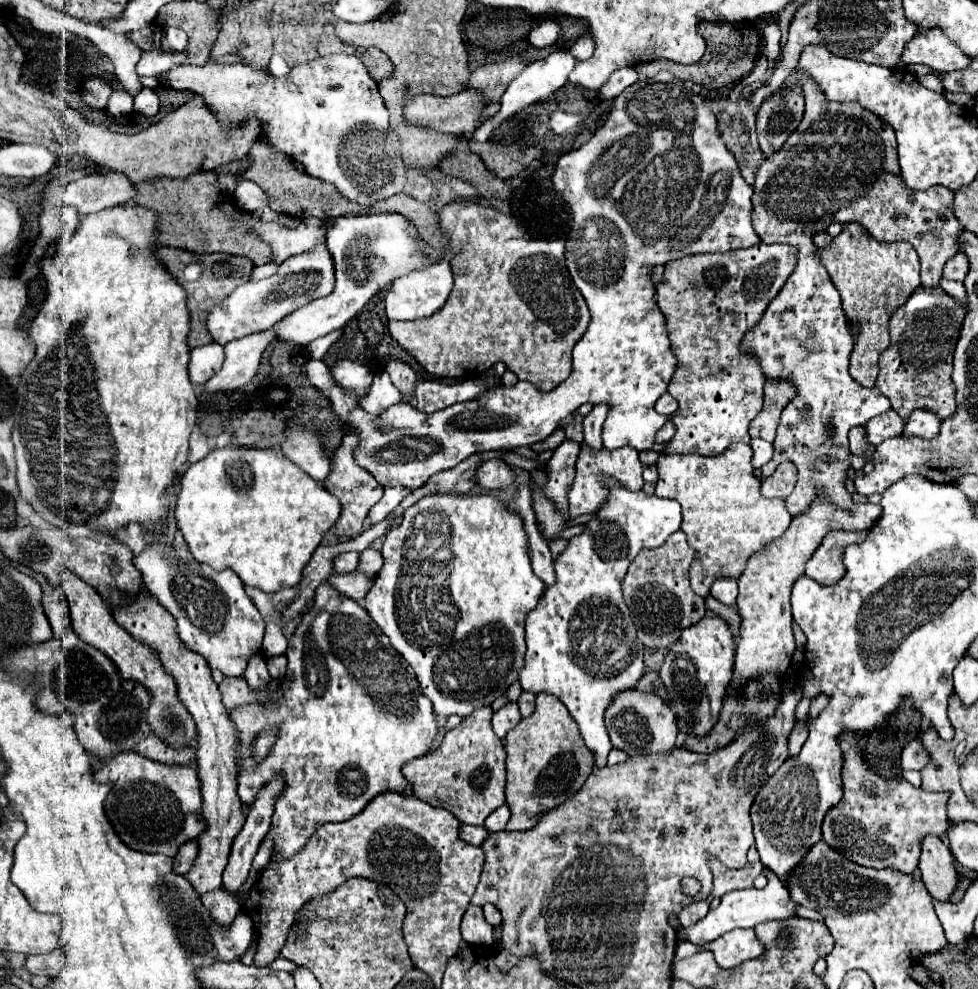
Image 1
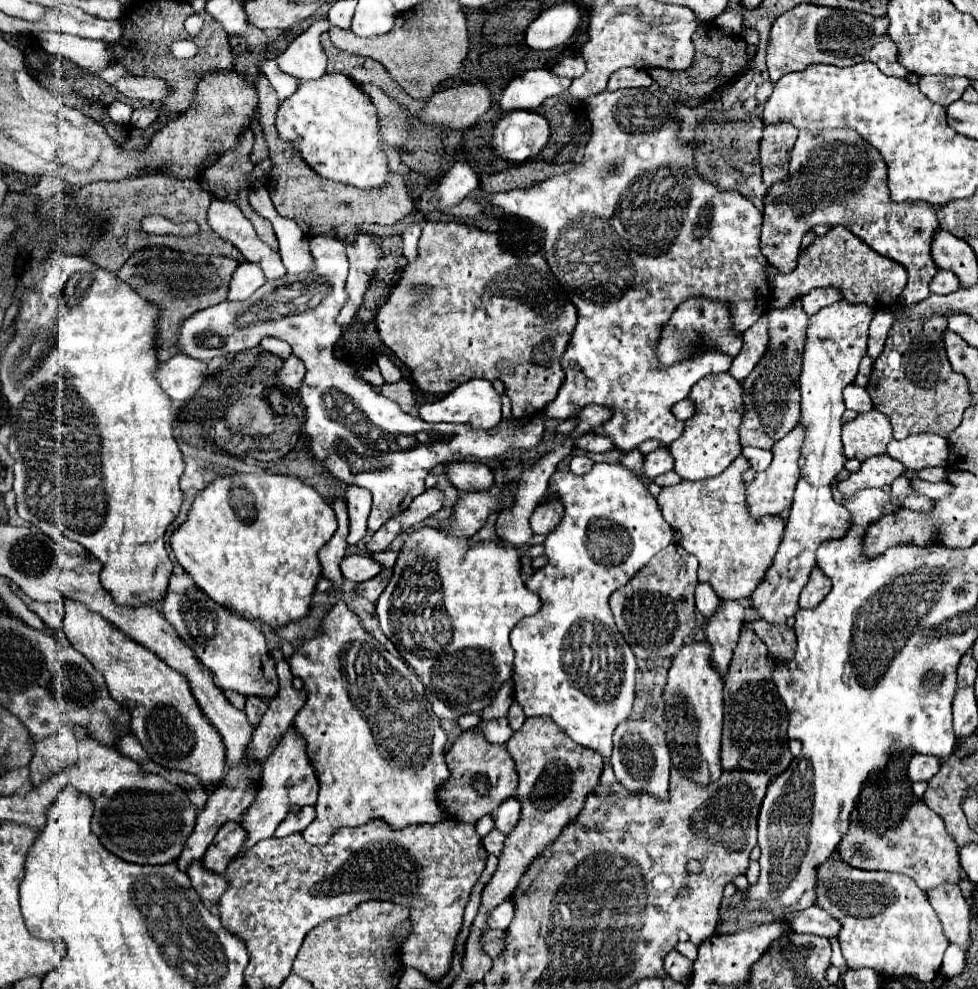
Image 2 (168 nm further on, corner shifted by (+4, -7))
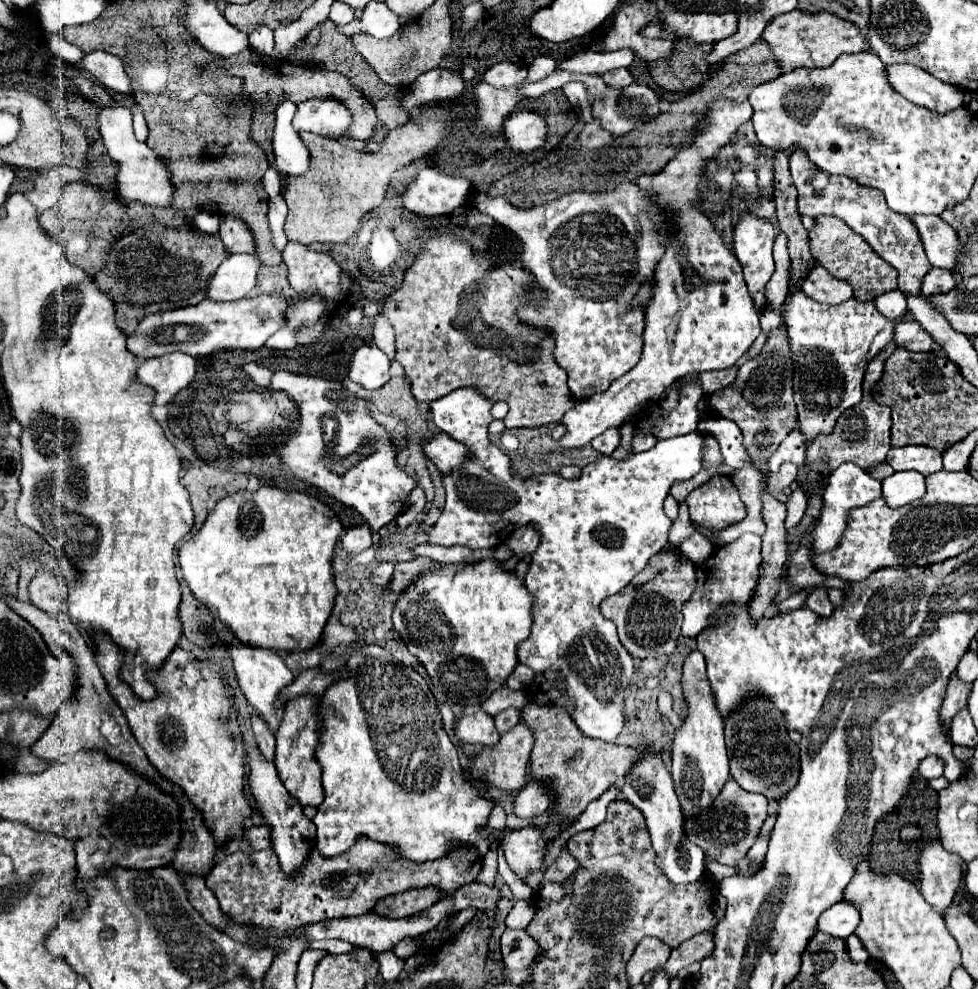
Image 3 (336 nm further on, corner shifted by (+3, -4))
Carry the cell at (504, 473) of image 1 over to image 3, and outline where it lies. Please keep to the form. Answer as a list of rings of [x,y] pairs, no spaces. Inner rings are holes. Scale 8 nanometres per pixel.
[[[445,432],[429,434],[423,440],[423,452],[443,474],[453,468],[459,468],[459,464],[467,460],[467,448],[449,438]]]

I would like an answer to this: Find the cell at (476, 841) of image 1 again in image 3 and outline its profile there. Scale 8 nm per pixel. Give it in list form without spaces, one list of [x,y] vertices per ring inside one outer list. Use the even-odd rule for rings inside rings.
[[[525,826],[521,830],[507,830],[503,840],[503,852],[513,874],[525,882],[527,876],[543,868],[547,854],[547,840],[537,826]]]

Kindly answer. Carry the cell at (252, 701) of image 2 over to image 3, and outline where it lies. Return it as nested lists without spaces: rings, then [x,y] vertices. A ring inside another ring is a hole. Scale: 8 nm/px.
[[[251,714],[251,722],[253,722],[253,734],[257,738],[257,744],[259,744],[263,758],[273,762],[273,758],[275,758],[275,736],[273,736],[273,732],[267,728],[267,724],[261,720],[259,714]]]

